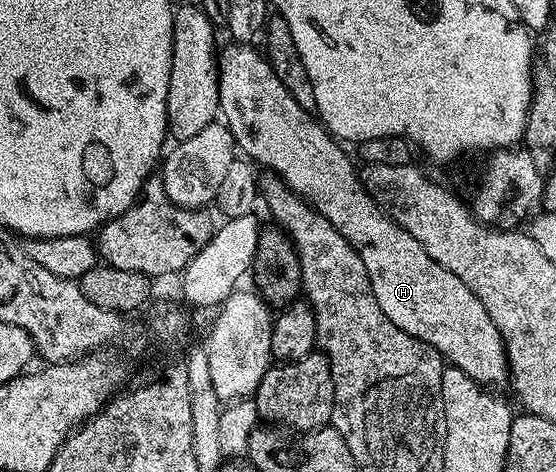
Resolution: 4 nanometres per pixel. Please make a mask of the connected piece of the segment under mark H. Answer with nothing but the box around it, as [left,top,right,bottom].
[217,41,510,389]

